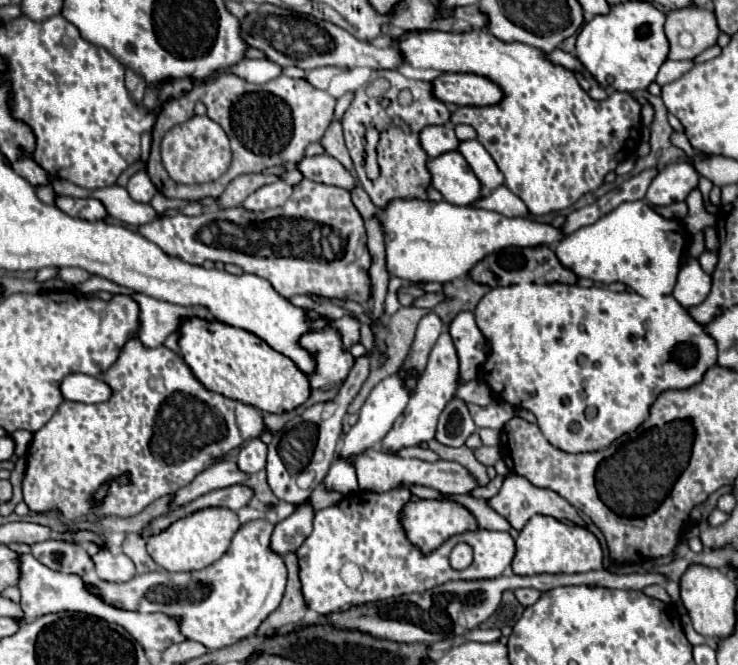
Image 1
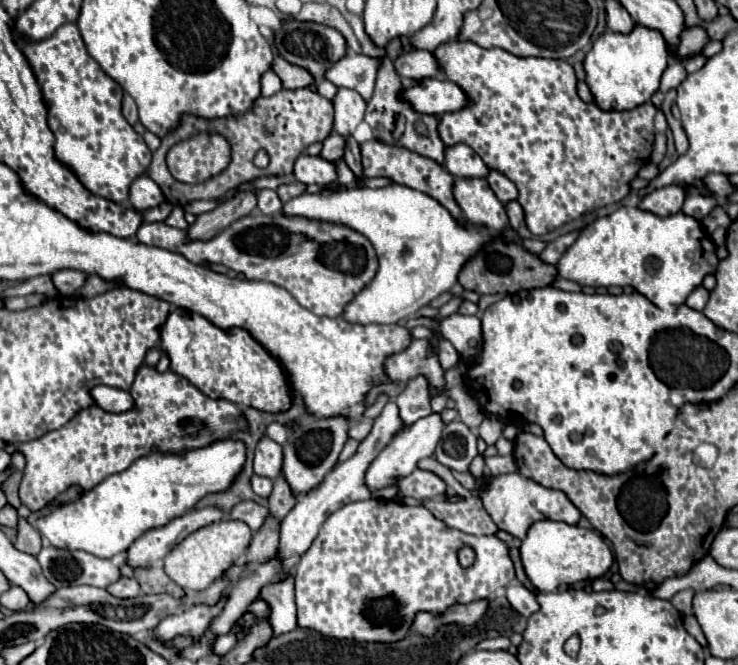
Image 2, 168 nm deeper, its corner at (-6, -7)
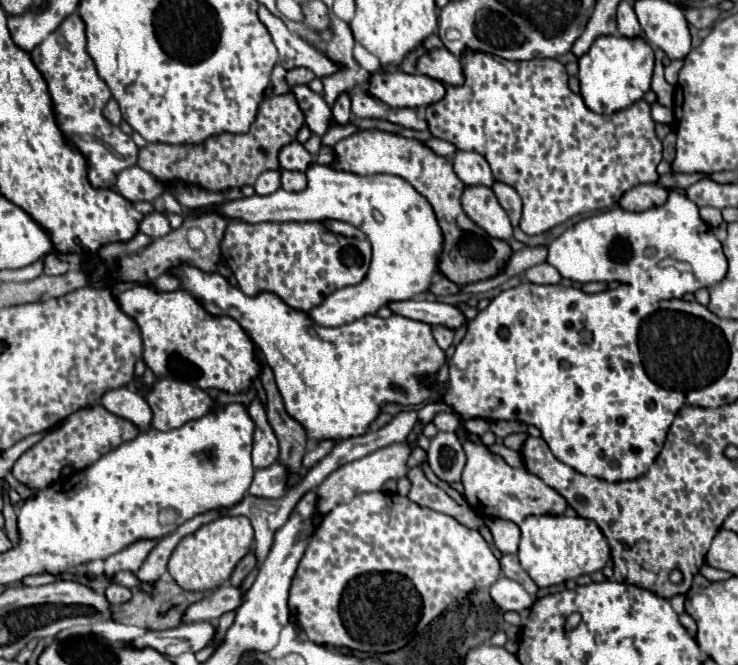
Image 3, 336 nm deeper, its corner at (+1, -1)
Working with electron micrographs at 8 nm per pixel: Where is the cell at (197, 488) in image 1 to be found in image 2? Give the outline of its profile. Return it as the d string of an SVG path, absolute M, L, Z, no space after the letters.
M255 475L253 481L251 481L251 485L253 485L253 491L255 491L259 497L265 497L265 499L267 499L267 497L271 495L271 491L273 491L273 481L267 479L267 477Z

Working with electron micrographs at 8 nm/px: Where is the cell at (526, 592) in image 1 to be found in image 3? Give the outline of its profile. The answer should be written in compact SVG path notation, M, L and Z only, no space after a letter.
M500 577L490 587L490 595L502 611L522 611L532 605L532 597L526 593L526 589L508 577Z

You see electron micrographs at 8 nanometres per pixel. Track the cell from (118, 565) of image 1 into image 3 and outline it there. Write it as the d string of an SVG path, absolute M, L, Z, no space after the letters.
M110 583L108 589L106 589L106 599L108 599L112 605L122 605L122 603L126 603L130 597L132 597L132 591L130 591L130 589L124 589L122 585Z

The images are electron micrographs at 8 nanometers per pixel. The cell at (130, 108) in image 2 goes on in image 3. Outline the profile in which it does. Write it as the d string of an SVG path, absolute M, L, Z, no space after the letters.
M110 99L110 101L106 103L106 107L104 107L104 117L106 117L110 123L114 123L114 125L118 125L118 123L122 121L122 113L120 113L120 107L118 107L118 101L116 101L116 99Z

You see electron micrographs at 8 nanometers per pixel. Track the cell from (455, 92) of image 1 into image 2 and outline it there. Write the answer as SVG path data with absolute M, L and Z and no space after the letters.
M421 79L417 85L403 89L399 95L403 101L407 101L417 113L427 115L441 115L449 111L459 111L467 105L467 95L447 79Z

